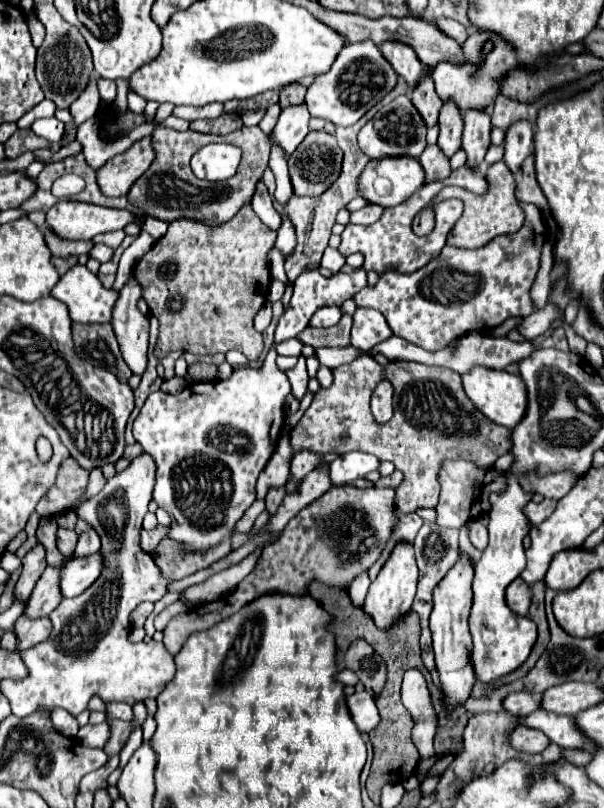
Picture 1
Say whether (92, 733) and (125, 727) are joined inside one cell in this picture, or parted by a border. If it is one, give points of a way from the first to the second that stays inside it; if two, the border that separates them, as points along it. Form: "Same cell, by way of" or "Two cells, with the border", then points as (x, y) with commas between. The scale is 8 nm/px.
Two cells, with the border (103, 749), (110, 736), (110, 730), (106, 722)

